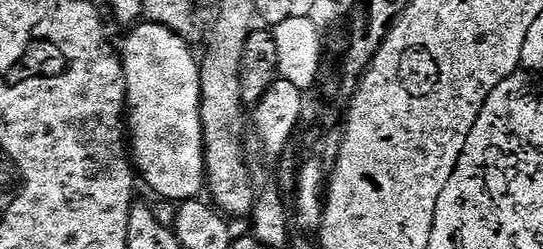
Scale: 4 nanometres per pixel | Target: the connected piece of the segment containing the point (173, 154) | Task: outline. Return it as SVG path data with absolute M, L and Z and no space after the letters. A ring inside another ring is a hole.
M143 21L136 24L133 28L130 28L127 37L123 41L121 51L119 50L121 61L118 59L113 63L113 71L117 71L117 78L122 80L122 83L117 86L117 114L124 116L125 113L125 131L127 134L127 141L129 141L129 159L132 168L136 171L138 178L143 179L146 187L155 195L167 200L175 201L174 203L190 202L196 200L201 191L205 187L204 176L204 160L203 160L203 139L201 137L201 123L199 122L199 69L196 59L196 54L192 51L192 48L188 47L185 43L185 38L178 32L173 32L168 27L159 23L150 21Z

